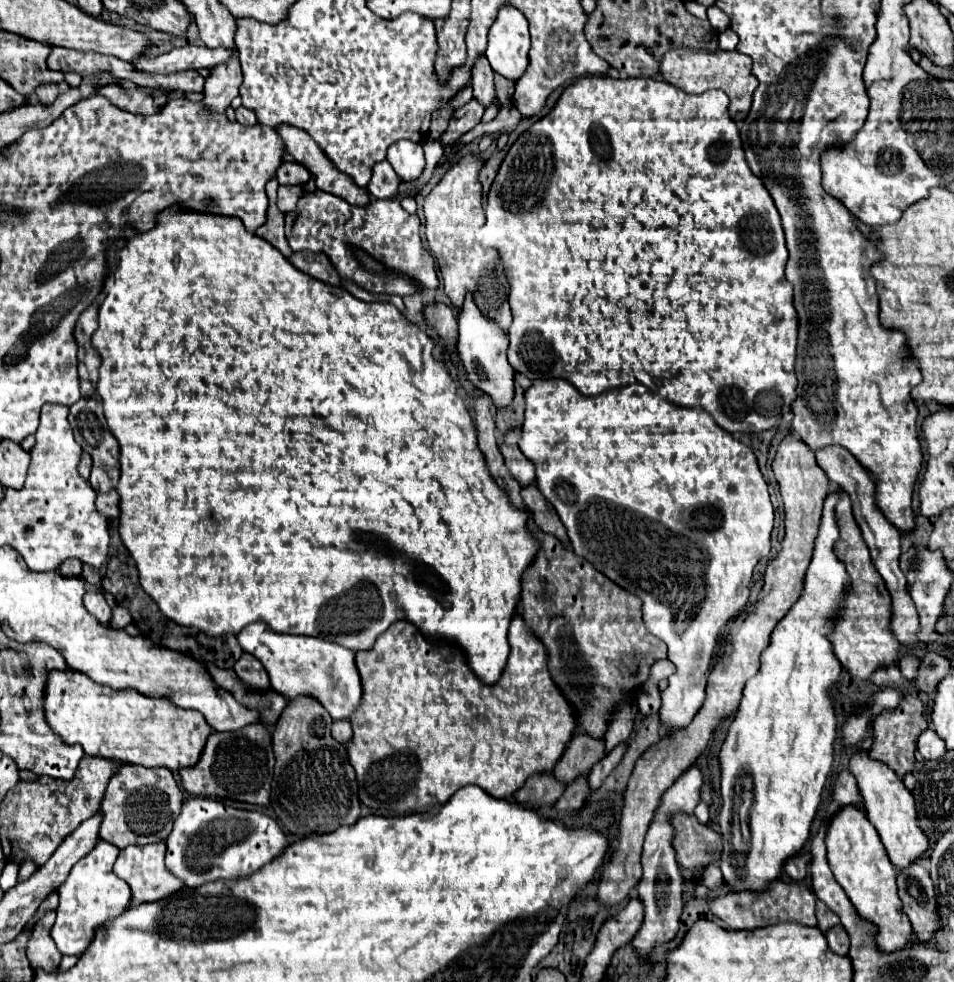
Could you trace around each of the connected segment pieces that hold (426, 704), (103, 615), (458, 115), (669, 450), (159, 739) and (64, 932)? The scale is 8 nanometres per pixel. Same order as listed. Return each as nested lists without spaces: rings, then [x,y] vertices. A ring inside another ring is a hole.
[[[515,616],[509,628],[509,646],[511,646],[511,654],[507,660],[507,668],[501,676],[501,680],[495,686],[485,686],[477,680],[477,676],[469,670],[463,654],[459,648],[449,646],[449,644],[431,644],[423,638],[415,625],[399,620],[393,622],[389,626],[387,632],[383,632],[377,640],[375,646],[367,652],[357,652],[357,670],[361,676],[361,706],[353,712],[353,718],[349,718],[351,726],[353,726],[353,736],[347,742],[347,750],[349,750],[349,762],[355,768],[357,774],[357,782],[359,782],[359,798],[361,802],[371,808],[373,812],[381,812],[381,816],[405,816],[405,814],[413,814],[413,812],[425,812],[433,806],[443,806],[459,788],[463,788],[465,784],[475,784],[481,790],[485,790],[487,794],[491,794],[493,798],[505,798],[515,794],[525,780],[531,774],[541,774],[541,772],[551,772],[557,758],[561,758],[561,754],[565,752],[565,746],[569,742],[569,738],[573,738],[573,730],[575,730],[575,716],[573,716],[573,708],[569,706],[569,702],[563,698],[563,694],[557,690],[555,682],[551,680],[551,674],[547,670],[547,654],[545,648],[541,646],[541,642],[537,638],[533,638],[533,634],[529,634],[525,622],[521,616]]]
[[[87,592],[83,598],[85,608],[103,624],[109,626],[109,618],[111,618],[111,608],[103,596],[103,592]]]
[[[471,100],[471,102],[465,104],[463,108],[459,108],[459,110],[453,114],[453,118],[451,118],[445,134],[441,134],[441,138],[439,138],[441,146],[443,146],[443,148],[449,148],[451,144],[455,144],[459,136],[463,136],[465,132],[469,132],[473,126],[477,126],[477,124],[481,122],[481,116],[483,116],[483,108],[481,108],[481,104],[475,102],[475,100]]]
[[[561,378],[535,380],[533,386],[525,390],[525,422],[521,426],[519,448],[535,464],[537,488],[555,506],[561,522],[567,528],[573,552],[587,558],[597,570],[601,570],[607,578],[611,578],[621,588],[631,590],[631,586],[635,586],[635,588],[641,588],[649,594],[655,594],[657,600],[643,600],[645,602],[643,622],[651,634],[655,634],[657,638],[661,638],[667,644],[669,660],[677,666],[677,672],[669,678],[669,688],[665,688],[665,692],[661,692],[659,720],[661,720],[663,736],[667,736],[675,730],[683,730],[695,718],[697,710],[701,710],[701,706],[705,702],[707,674],[709,674],[713,650],[717,646],[719,630],[721,630],[721,626],[725,626],[733,616],[737,616],[745,608],[747,598],[749,598],[747,584],[751,582],[753,568],[757,566],[759,558],[769,556],[769,550],[771,550],[769,536],[773,530],[773,504],[769,500],[767,484],[759,472],[755,454],[751,452],[751,448],[741,444],[729,432],[719,428],[715,424],[715,420],[703,408],[681,408],[681,406],[675,406],[671,402],[663,402],[641,384],[623,386],[617,390],[607,390],[607,392],[601,392],[599,396],[591,398],[591,396],[583,396],[575,386],[571,386],[569,382],[565,382]],[[683,584],[693,584],[693,590],[697,590],[695,592],[697,600],[681,600]]]
[[[53,670],[47,674],[45,714],[53,732],[67,744],[83,746],[89,756],[145,768],[167,768],[173,774],[199,762],[205,742],[213,732],[197,710],[183,710],[169,704],[169,700],[137,694],[137,690],[113,690],[73,670]]]
[[[99,840],[95,848],[71,868],[67,880],[59,886],[57,920],[51,928],[51,938],[61,954],[75,954],[75,956],[83,954],[83,950],[93,940],[95,928],[101,926],[105,920],[121,914],[129,906],[129,898],[131,898],[129,884],[113,874],[113,864],[117,860],[117,854],[119,854],[117,846]]]

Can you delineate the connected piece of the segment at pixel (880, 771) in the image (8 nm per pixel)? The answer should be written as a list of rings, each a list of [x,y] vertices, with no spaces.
[[[855,752],[849,762],[849,770],[855,774],[855,778],[859,782],[859,790],[865,800],[863,806],[867,810],[867,818],[879,832],[879,838],[887,850],[891,864],[901,870],[901,868],[917,862],[929,848],[929,840],[927,840],[925,832],[919,828],[917,808],[915,808],[915,800],[913,800],[911,792],[901,784],[901,780],[897,778],[897,774],[893,770],[889,770],[881,762],[871,760],[867,756],[867,752]]]

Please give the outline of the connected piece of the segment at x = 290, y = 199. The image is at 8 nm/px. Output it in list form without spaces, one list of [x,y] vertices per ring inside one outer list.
[[[281,186],[277,190],[277,208],[287,214],[291,210],[295,210],[295,204],[299,200],[299,196],[303,194],[301,186]]]

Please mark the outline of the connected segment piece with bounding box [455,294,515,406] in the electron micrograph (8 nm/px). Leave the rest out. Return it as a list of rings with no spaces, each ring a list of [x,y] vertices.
[[[471,294],[465,296],[463,308],[455,314],[455,318],[459,324],[455,350],[465,368],[467,380],[475,388],[485,392],[493,400],[493,404],[507,406],[513,400],[513,376],[515,376],[515,370],[507,362],[507,334],[497,324],[489,322],[489,318],[481,314],[481,310],[477,310],[477,304],[473,302]]]

